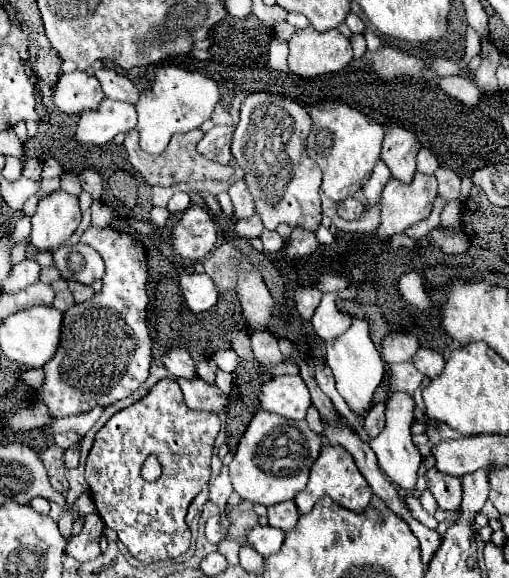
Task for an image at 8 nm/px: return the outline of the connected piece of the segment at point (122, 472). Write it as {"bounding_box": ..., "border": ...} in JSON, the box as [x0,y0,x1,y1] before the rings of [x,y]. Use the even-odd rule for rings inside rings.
{"bounding_box":[86,378,220,562],"border":[[[162,378],[136,404],[116,412],[96,434],[94,446],[86,458],[86,480],[92,488],[92,498],[104,524],[112,528],[126,544],[130,554],[144,562],[176,558],[190,546],[190,528],[184,518],[190,502],[210,480],[210,458],[214,440],[220,430],[220,420],[214,412],[196,412],[184,404],[182,390],[174,378]],[[148,454],[156,454],[162,464],[162,476],[156,482],[146,482],[140,476],[140,466]]]}

